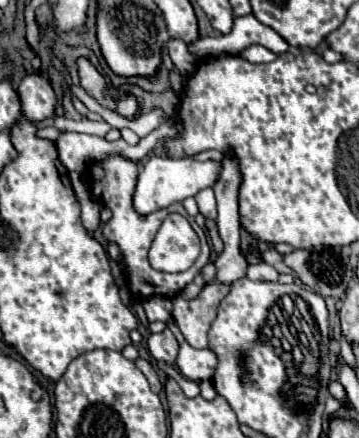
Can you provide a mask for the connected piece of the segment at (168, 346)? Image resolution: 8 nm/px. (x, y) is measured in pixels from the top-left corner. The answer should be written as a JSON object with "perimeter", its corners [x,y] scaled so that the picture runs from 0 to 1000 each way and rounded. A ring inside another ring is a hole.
{"perimeter":[[[471,749],[454,753],[448,763],[415,767],[415,804],[426,808],[426,817],[460,822],[465,831],[487,831],[493,799],[499,799],[499,785],[493,785],[493,776]]]}

